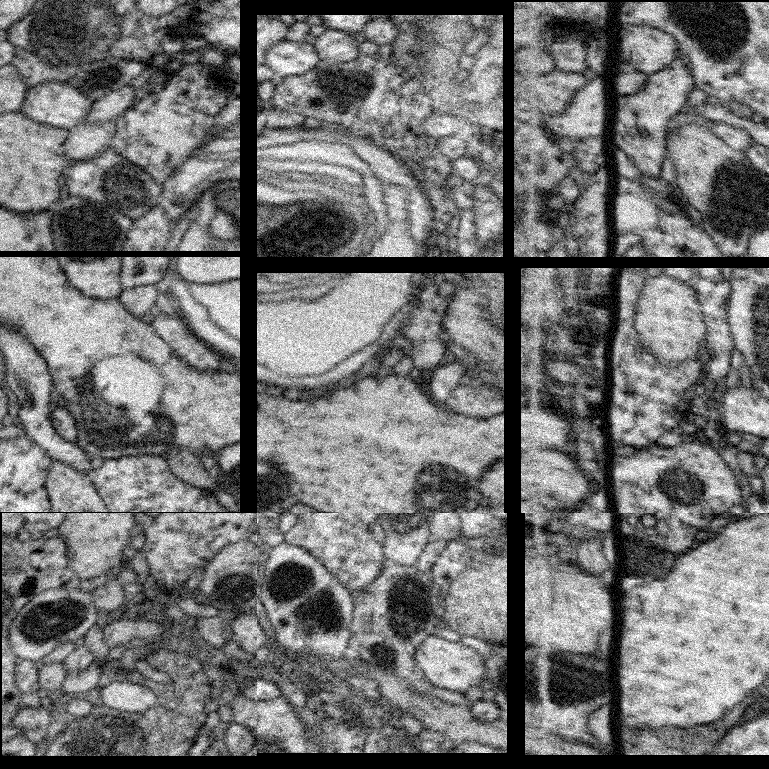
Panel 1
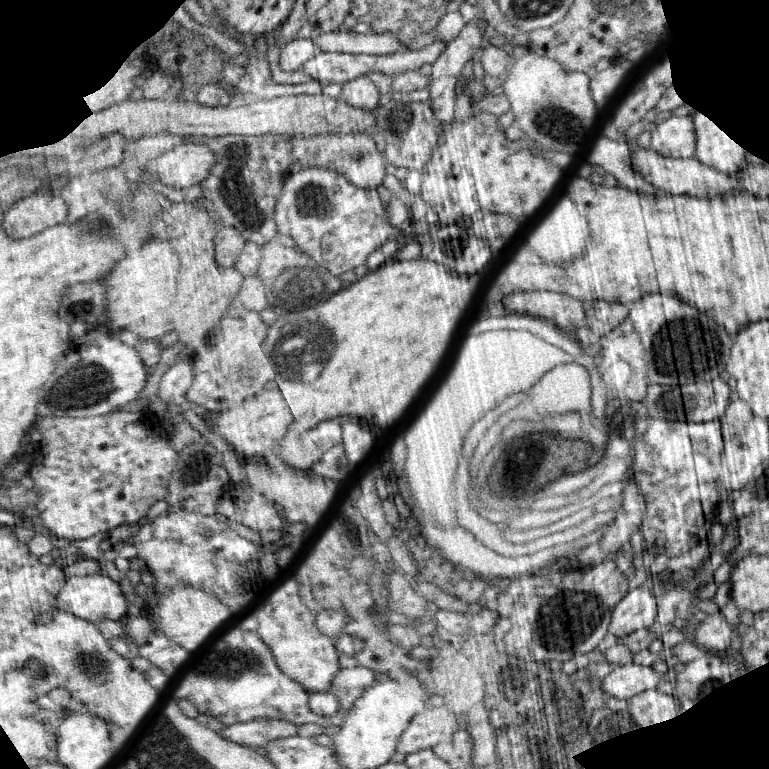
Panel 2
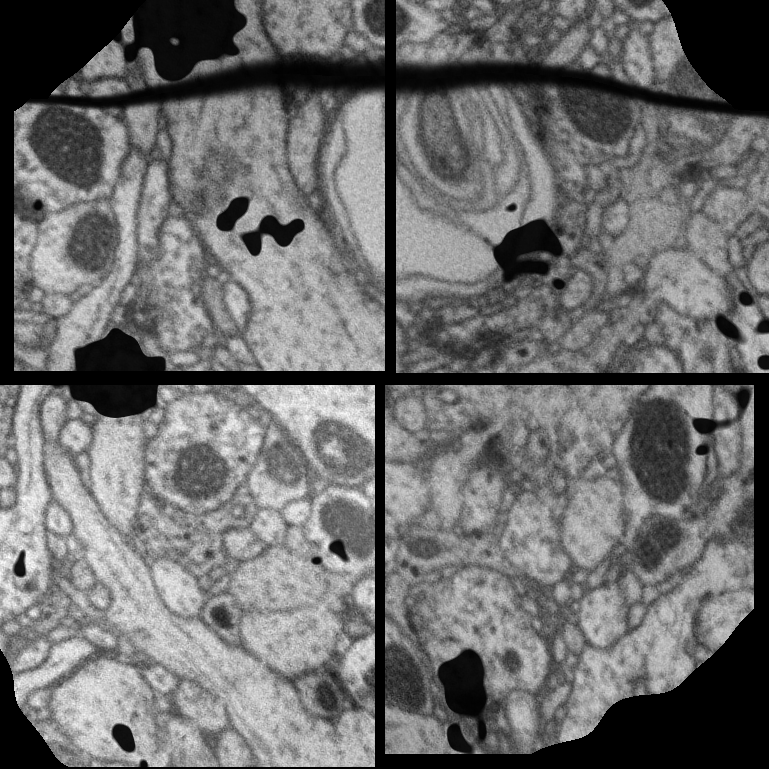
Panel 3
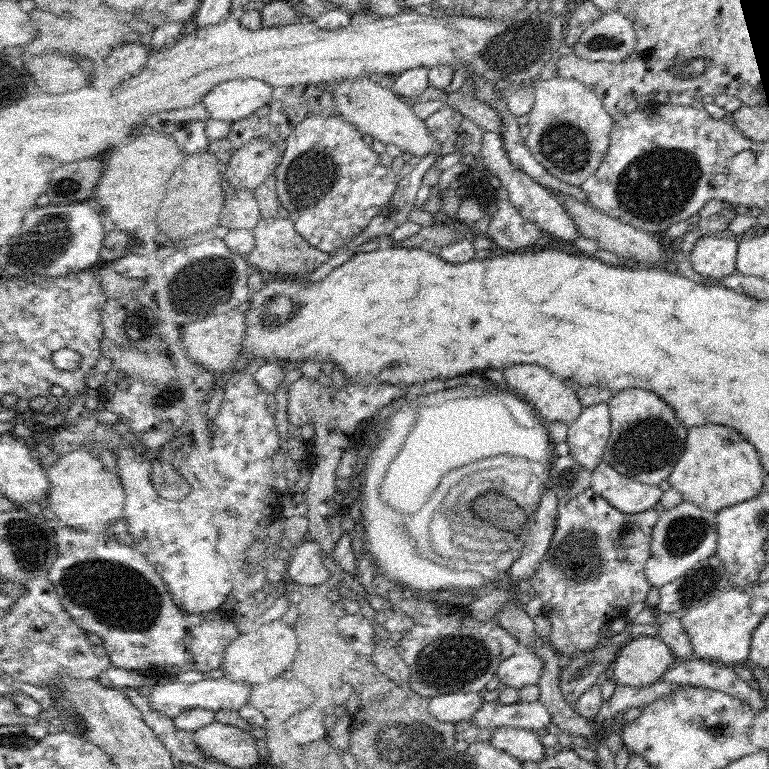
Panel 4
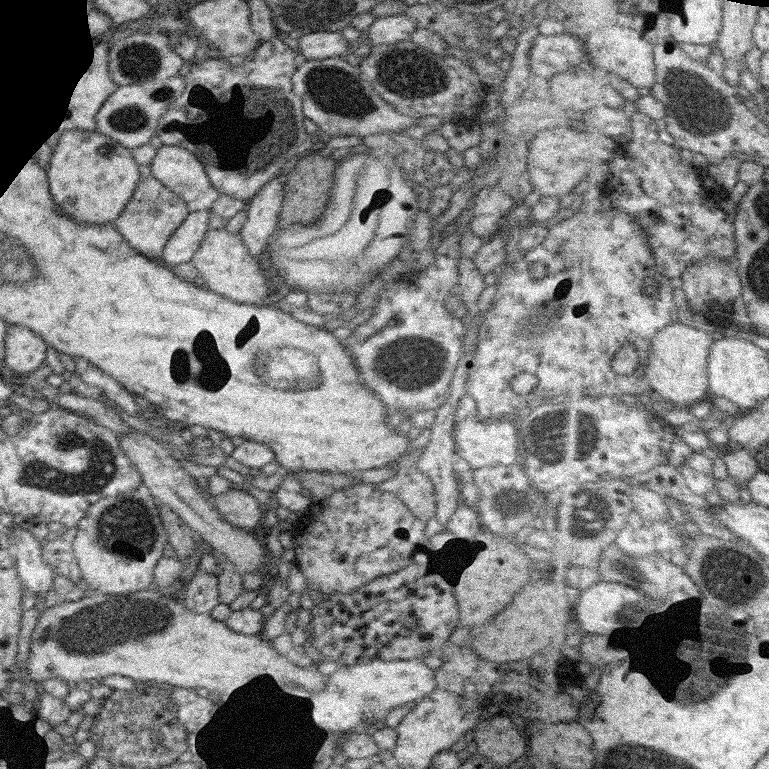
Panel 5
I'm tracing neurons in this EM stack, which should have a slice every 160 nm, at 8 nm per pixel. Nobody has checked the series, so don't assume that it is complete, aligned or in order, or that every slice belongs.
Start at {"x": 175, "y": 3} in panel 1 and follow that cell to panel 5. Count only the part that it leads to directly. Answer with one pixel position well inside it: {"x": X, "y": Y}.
{"x": 225, "y": 20}

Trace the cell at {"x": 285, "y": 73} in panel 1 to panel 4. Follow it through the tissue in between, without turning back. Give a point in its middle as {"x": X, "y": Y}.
{"x": 522, "y": 668}

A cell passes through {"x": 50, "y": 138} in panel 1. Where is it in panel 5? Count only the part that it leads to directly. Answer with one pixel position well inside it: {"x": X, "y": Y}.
{"x": 93, "y": 178}

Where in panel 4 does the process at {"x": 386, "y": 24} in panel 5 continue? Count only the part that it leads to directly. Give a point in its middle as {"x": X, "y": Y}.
{"x": 459, "y": 707}

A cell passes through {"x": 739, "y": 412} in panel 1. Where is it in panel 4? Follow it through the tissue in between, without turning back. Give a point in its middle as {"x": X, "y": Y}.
{"x": 3, "y": 466}

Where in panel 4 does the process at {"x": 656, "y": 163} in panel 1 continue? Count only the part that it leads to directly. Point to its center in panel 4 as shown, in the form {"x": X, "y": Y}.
{"x": 168, "y": 700}

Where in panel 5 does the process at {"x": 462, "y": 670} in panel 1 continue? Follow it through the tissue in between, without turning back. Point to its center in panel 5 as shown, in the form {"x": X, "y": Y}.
{"x": 353, "y": 691}

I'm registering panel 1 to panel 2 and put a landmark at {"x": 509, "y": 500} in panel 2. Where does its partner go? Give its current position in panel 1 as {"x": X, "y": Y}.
{"x": 323, "y": 212}

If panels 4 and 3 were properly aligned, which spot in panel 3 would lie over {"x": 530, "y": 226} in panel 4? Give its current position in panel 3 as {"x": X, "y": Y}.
{"x": 170, "y": 236}

